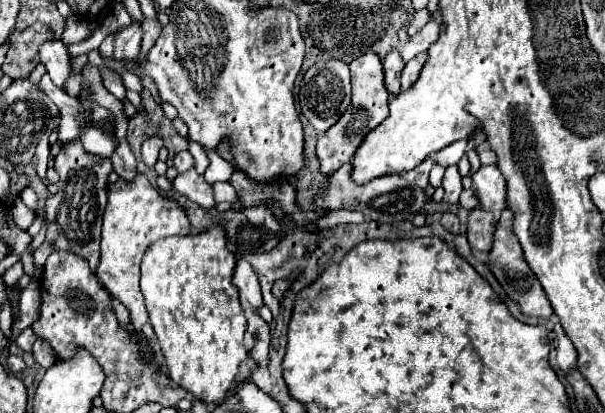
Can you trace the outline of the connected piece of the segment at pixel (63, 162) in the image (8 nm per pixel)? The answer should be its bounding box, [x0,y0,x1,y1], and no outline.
[33,140,111,272]

